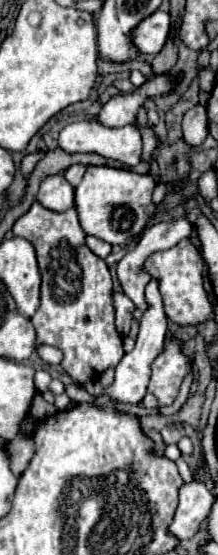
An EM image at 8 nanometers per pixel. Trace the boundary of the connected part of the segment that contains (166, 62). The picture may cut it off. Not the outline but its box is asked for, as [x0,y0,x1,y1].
[152,37,178,73]

